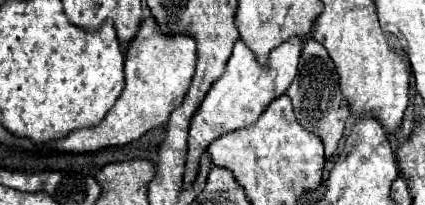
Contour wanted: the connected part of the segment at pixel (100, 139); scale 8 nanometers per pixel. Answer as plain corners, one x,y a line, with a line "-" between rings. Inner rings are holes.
149,16
141,24
137,38
131,42
131,46
127,50
125,88
123,88
121,96
117,98
117,102
111,106
111,110
107,112
107,116
103,118
103,122
97,124
95,128
83,128
83,130
71,132
67,138
55,142
55,148
65,150
65,152
95,152
95,150
105,148
105,146
123,146
123,144
129,144
133,140
139,140
145,132
163,126
169,120
171,112
183,104
193,76
195,76
195,40
191,40
191,36
167,36
167,34
159,32
155,18

